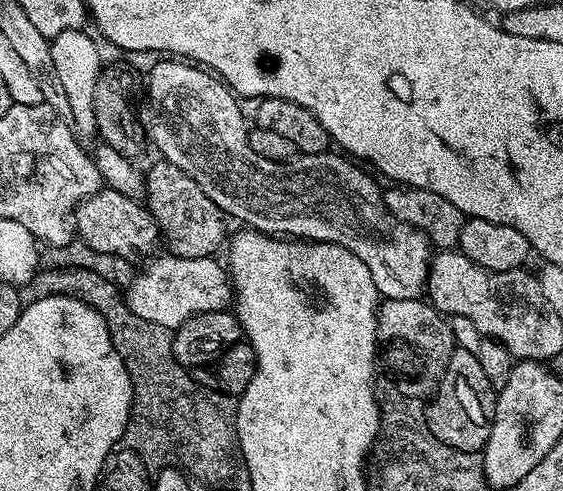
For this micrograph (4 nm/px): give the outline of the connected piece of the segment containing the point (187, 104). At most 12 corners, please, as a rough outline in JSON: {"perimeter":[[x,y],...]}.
{"perimeter":[[159,59],[144,127],[227,217],[352,250],[382,300],[417,300],[432,243],[327,150],[249,146],[239,97]]}

